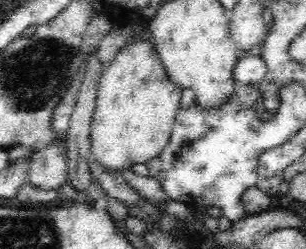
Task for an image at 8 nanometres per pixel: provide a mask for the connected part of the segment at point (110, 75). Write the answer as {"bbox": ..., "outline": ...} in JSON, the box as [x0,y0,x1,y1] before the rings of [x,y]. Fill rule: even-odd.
{"bbox":[91,40,181,170],"outline":[[[135,40],[125,44],[117,56],[111,60],[111,64],[105,66],[105,72],[99,82],[97,90],[97,104],[91,120],[91,152],[105,170],[129,170],[133,164],[143,164],[153,158],[157,158],[165,146],[169,146],[173,124],[177,120],[177,114],[181,110],[181,92],[179,88],[165,72],[165,66],[161,64],[161,58],[157,56],[157,50],[151,40]]]}

